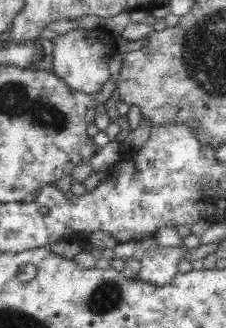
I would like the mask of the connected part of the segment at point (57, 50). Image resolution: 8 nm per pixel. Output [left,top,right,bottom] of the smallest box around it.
[52,29,118,95]

